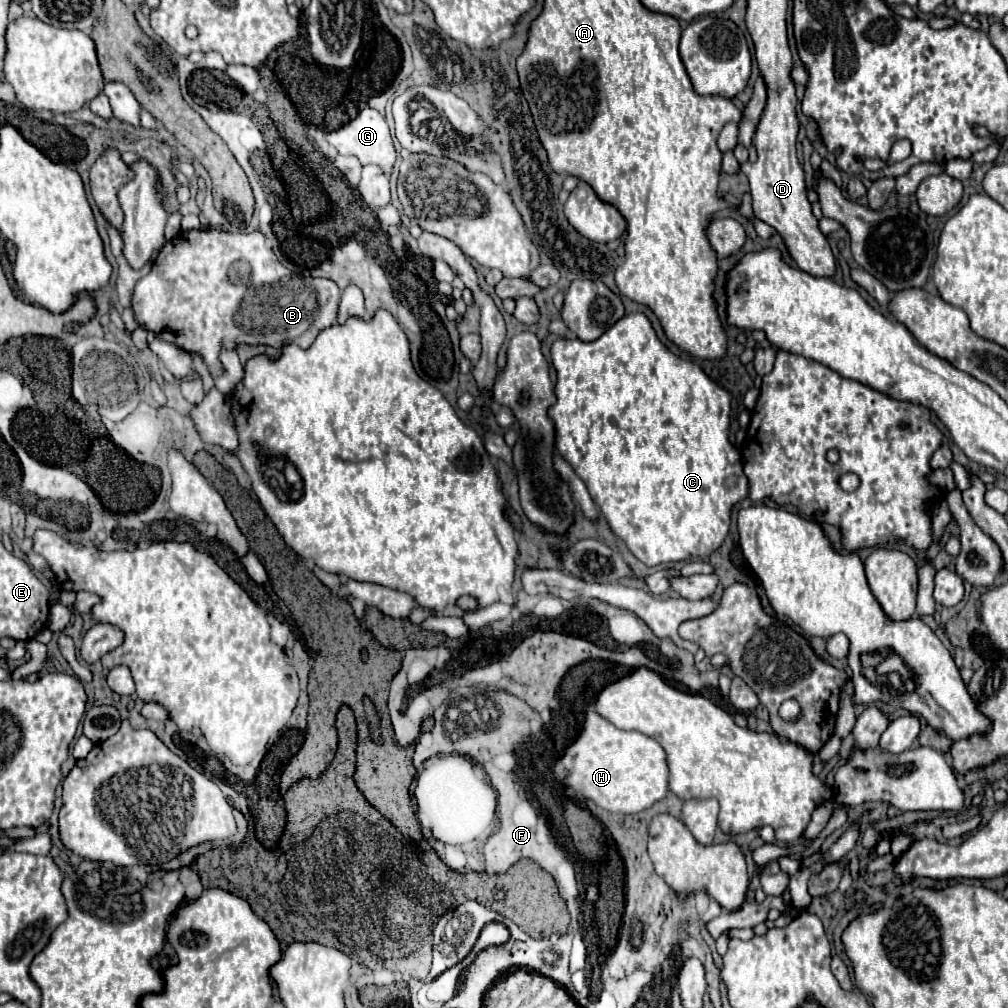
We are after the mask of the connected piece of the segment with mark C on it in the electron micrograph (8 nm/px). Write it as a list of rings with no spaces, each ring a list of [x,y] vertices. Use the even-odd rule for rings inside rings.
[[[629,313],[619,323],[615,323],[607,333],[603,333],[593,343],[583,343],[579,339],[557,339],[551,347],[551,361],[557,371],[555,397],[557,403],[549,407],[549,415],[555,421],[557,431],[557,449],[563,459],[575,469],[575,473],[587,485],[595,505],[607,519],[613,533],[627,545],[627,549],[647,567],[661,563],[679,563],[687,557],[709,557],[725,541],[731,523],[731,509],[749,495],[749,481],[743,475],[739,451],[729,443],[729,413],[731,413],[731,395],[721,389],[713,379],[709,379],[699,365],[693,361],[673,355],[655,335],[649,319],[643,313]]]

